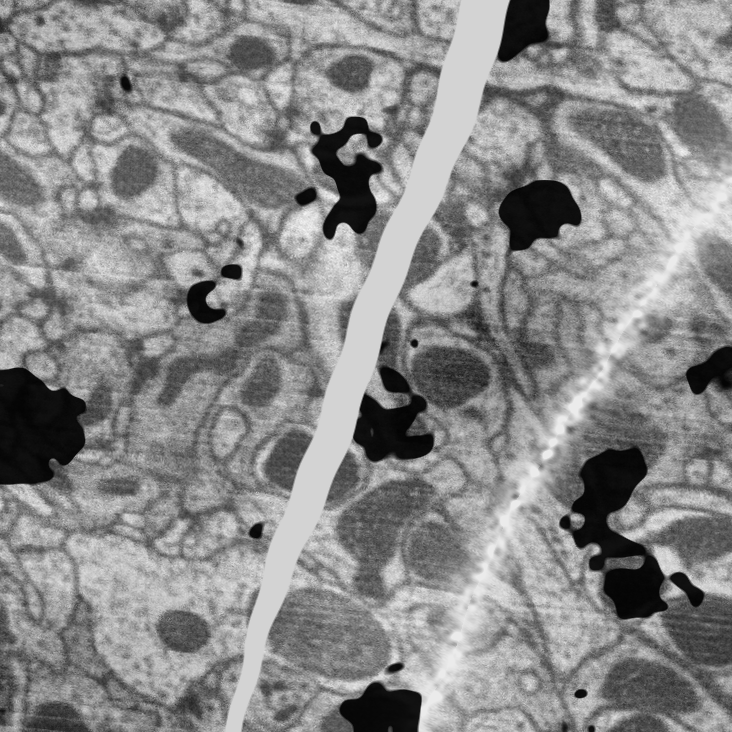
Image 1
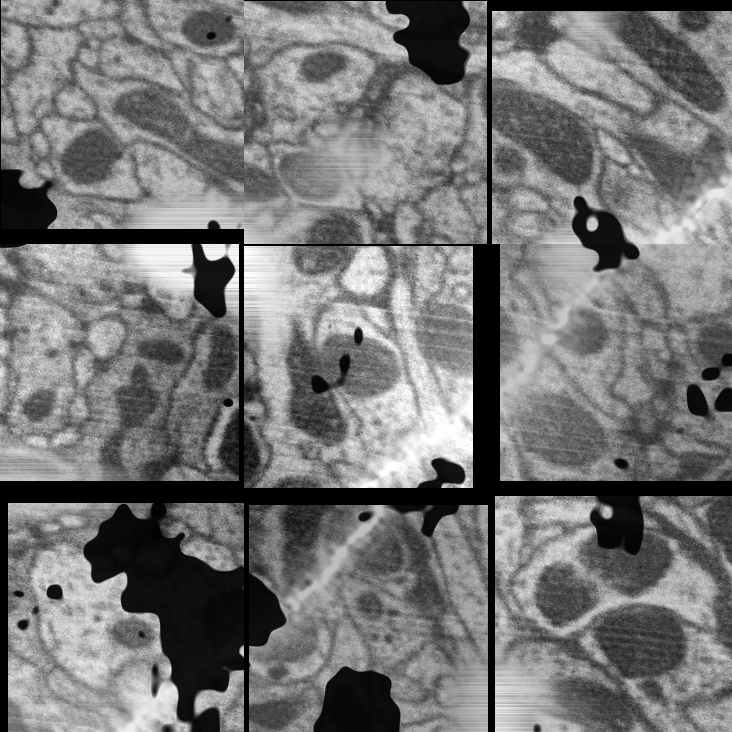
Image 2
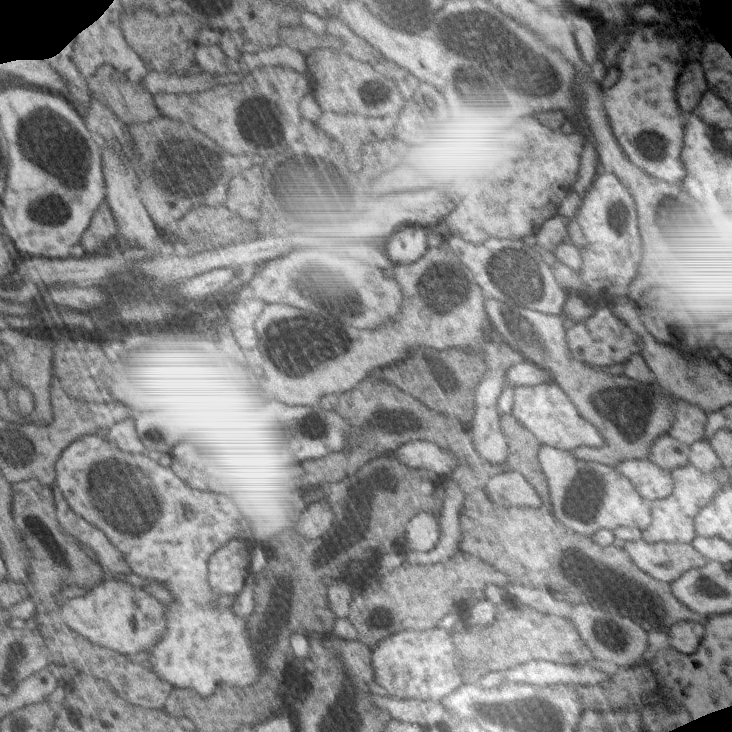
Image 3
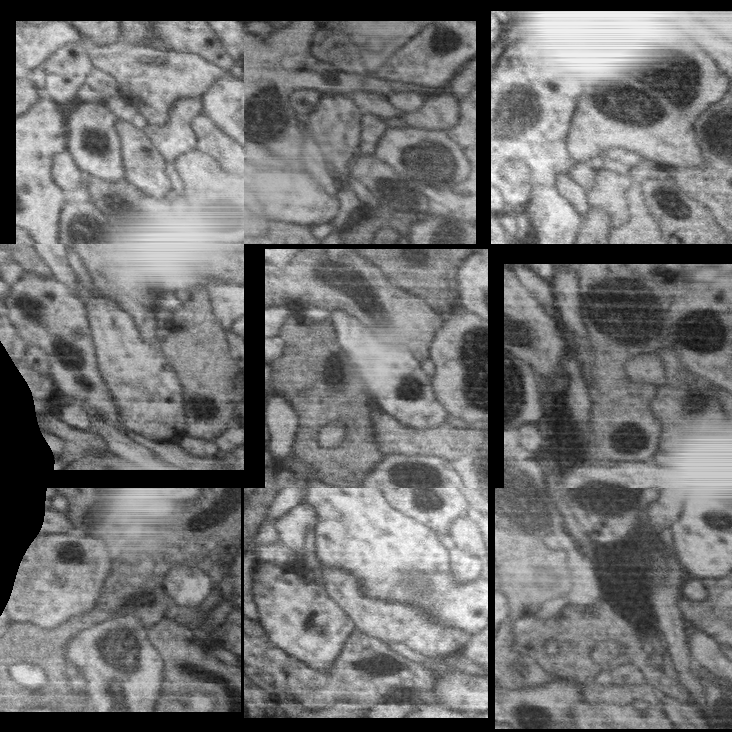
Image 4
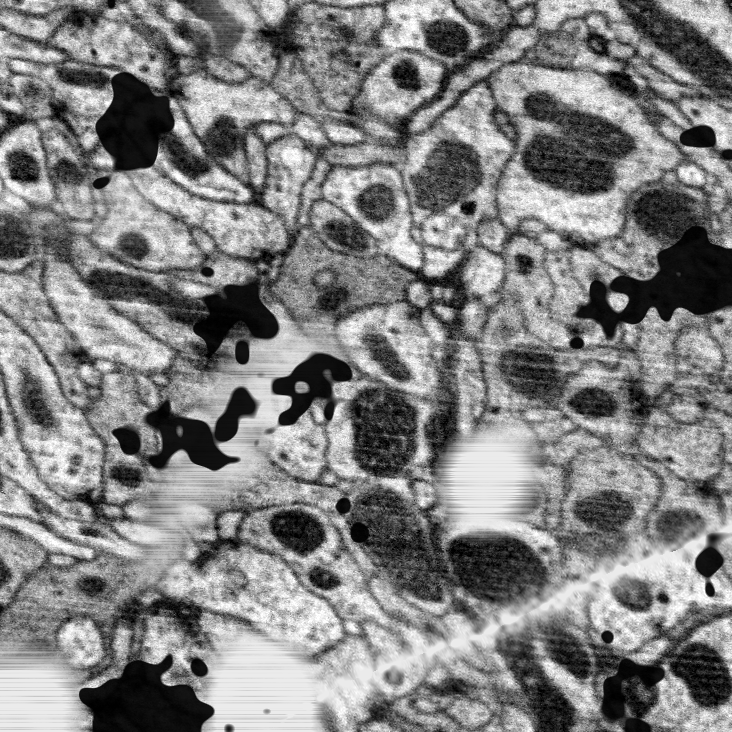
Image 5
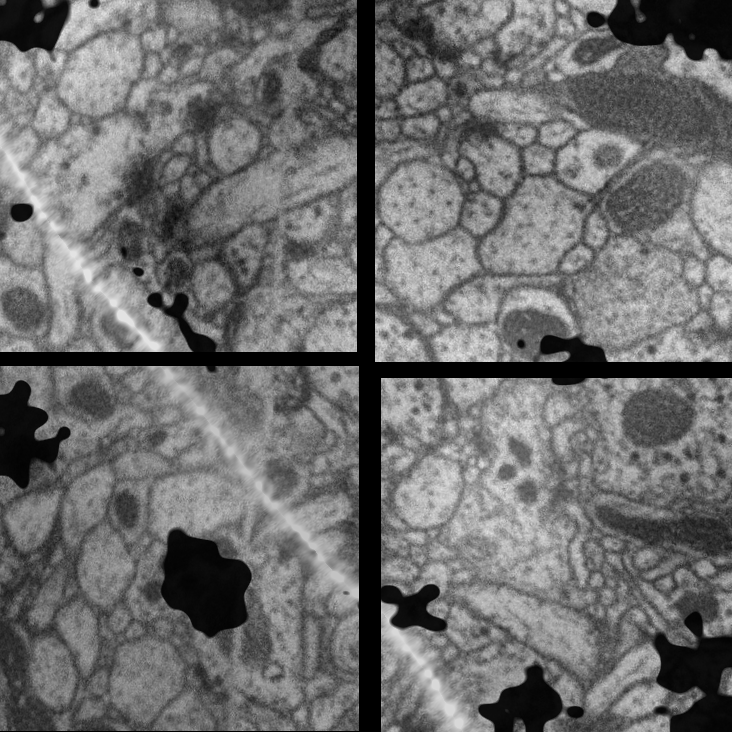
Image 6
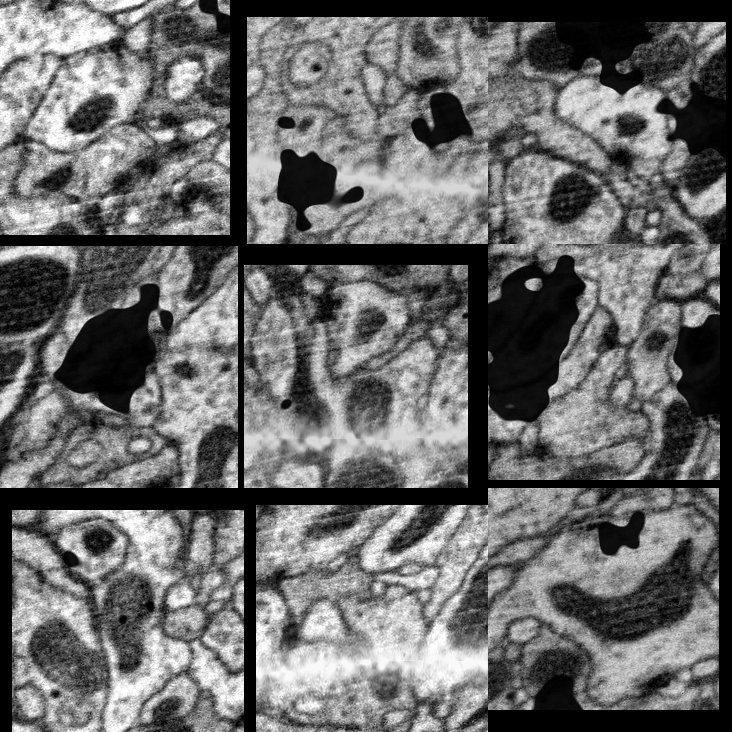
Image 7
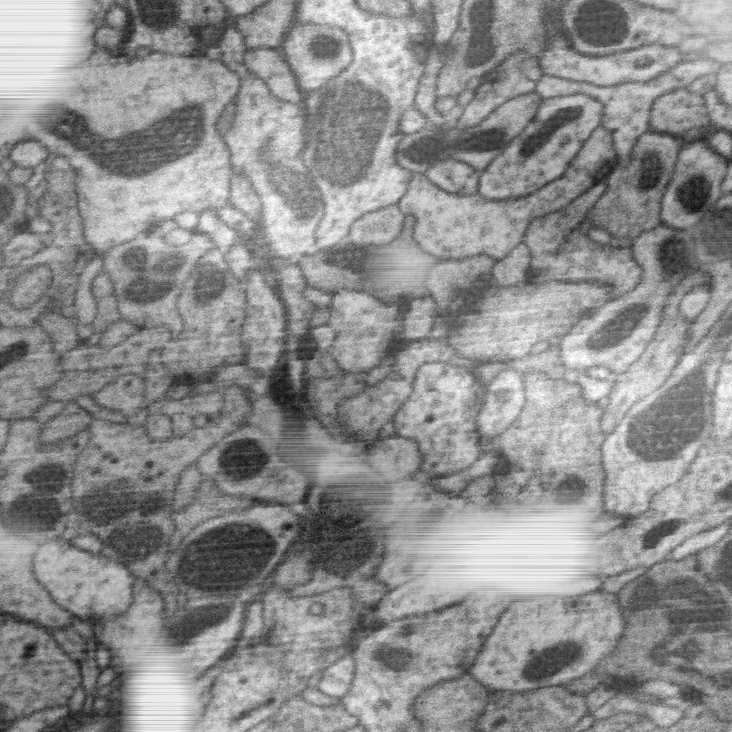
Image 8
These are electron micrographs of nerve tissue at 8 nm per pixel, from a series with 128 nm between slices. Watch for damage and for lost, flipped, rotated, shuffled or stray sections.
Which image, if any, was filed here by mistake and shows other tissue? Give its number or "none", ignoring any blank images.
6

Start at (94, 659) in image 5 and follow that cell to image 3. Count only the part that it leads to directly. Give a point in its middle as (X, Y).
(166, 529)

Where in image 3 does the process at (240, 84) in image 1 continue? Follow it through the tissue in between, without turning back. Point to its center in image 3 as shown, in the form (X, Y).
(600, 339)

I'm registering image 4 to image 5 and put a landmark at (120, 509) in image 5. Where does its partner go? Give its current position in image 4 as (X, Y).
(213, 449)

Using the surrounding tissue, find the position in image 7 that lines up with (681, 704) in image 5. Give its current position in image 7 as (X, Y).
(596, 234)

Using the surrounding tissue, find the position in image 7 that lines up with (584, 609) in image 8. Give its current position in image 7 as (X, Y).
(130, 51)

